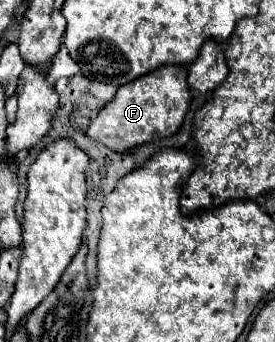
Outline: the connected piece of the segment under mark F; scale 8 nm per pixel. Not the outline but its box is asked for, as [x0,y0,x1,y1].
[86,65,190,151]

